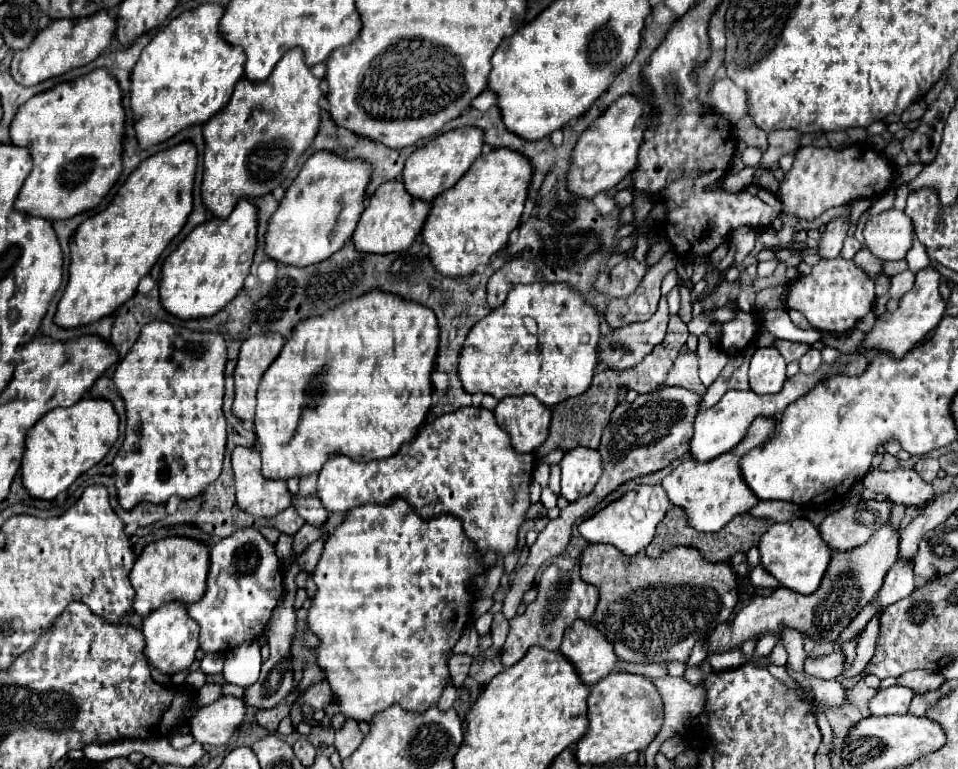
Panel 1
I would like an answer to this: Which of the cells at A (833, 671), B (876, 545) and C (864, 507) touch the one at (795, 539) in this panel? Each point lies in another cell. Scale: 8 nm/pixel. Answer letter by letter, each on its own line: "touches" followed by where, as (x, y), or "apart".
A: apart
B: touches (819, 583)
C: touches (822, 539)

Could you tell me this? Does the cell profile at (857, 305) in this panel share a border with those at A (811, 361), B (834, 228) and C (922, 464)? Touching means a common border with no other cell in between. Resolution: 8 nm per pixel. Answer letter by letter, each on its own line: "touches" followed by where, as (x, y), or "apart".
A: apart
B: touches (830, 258)
C: apart

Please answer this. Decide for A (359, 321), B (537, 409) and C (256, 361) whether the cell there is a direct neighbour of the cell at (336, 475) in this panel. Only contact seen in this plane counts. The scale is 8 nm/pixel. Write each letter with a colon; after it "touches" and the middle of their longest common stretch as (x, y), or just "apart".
A: touches (374, 459)
B: touches (509, 437)
C: apart

